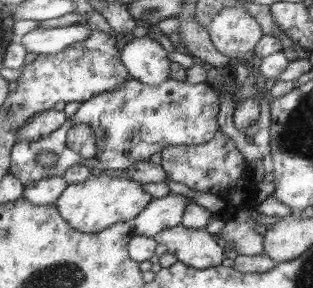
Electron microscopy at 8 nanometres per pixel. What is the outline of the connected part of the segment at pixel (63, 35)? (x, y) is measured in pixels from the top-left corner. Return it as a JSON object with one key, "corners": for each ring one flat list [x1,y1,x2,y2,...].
{"corners":[[87,21,79,22,79,24,75,24,75,26,65,28,39,28,25,34,25,36,21,38,20,43,25,45,27,52,35,52,37,54,53,54,64,51,65,48,71,44,87,39,87,36,91,35,91,30,93,30,93,27]]}

